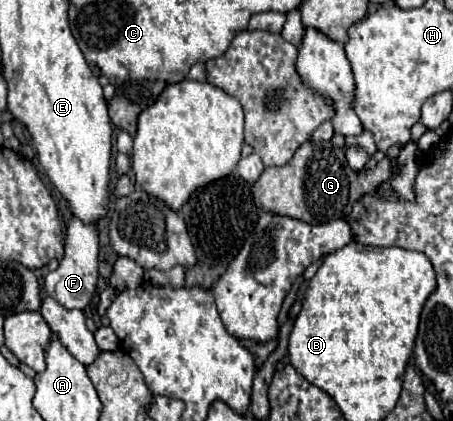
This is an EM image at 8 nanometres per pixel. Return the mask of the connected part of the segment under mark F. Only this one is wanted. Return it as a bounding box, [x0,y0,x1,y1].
[45,216,99,308]

